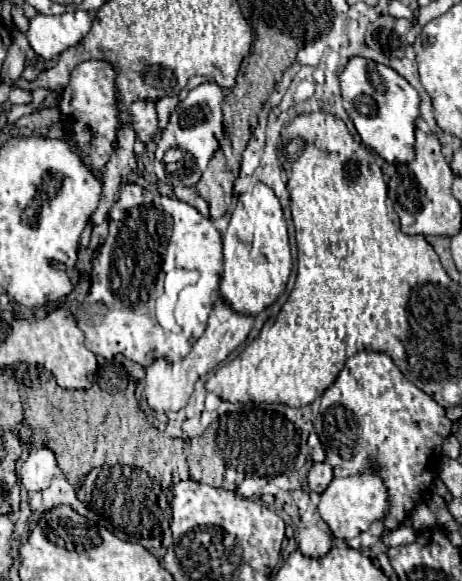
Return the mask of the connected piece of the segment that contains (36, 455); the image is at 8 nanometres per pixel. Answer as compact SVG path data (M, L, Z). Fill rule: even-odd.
M46 446L32 448L26 462L20 468L20 480L22 486L30 492L44 490L50 486L52 478L58 474L54 452Z

